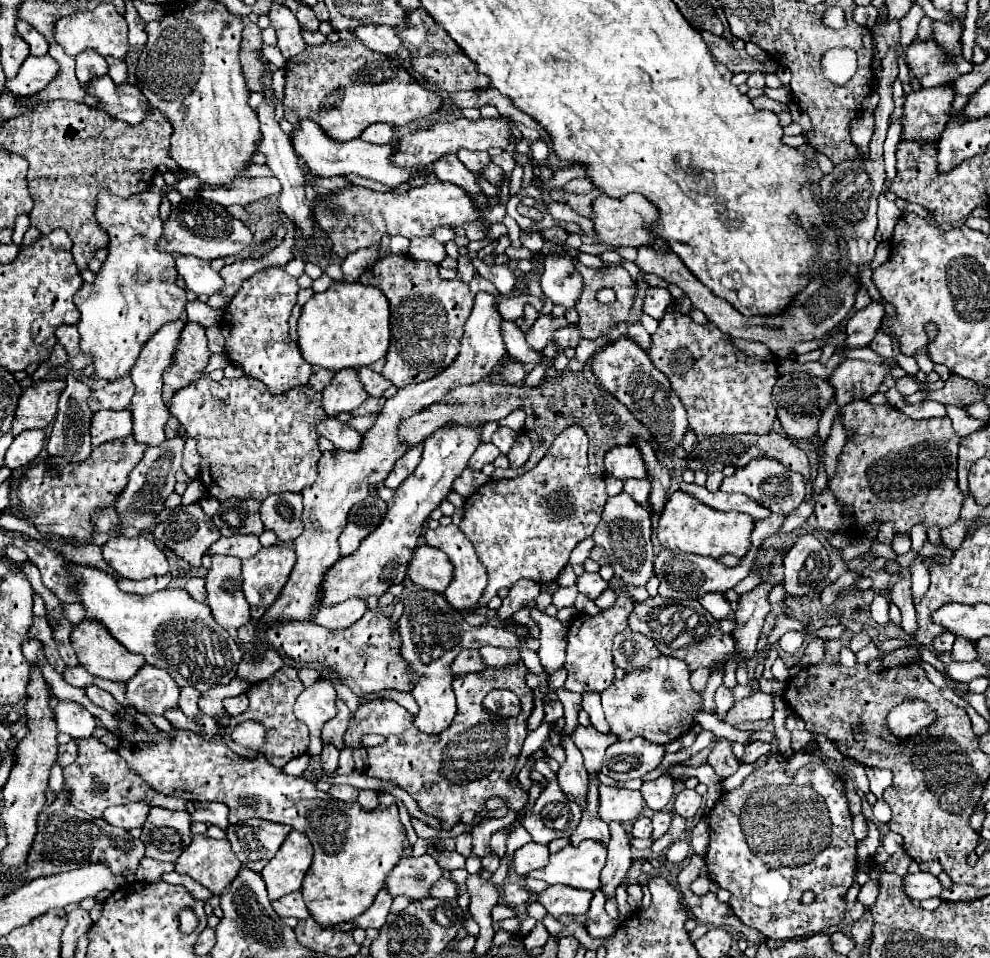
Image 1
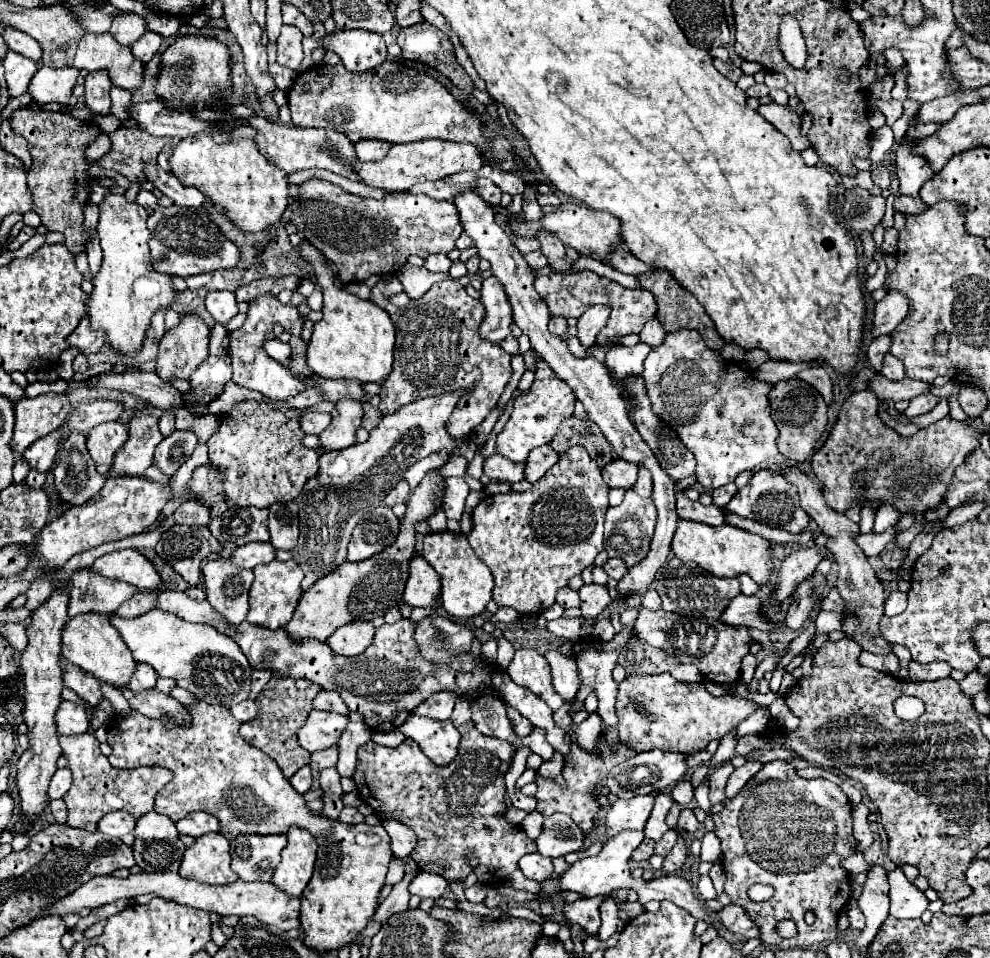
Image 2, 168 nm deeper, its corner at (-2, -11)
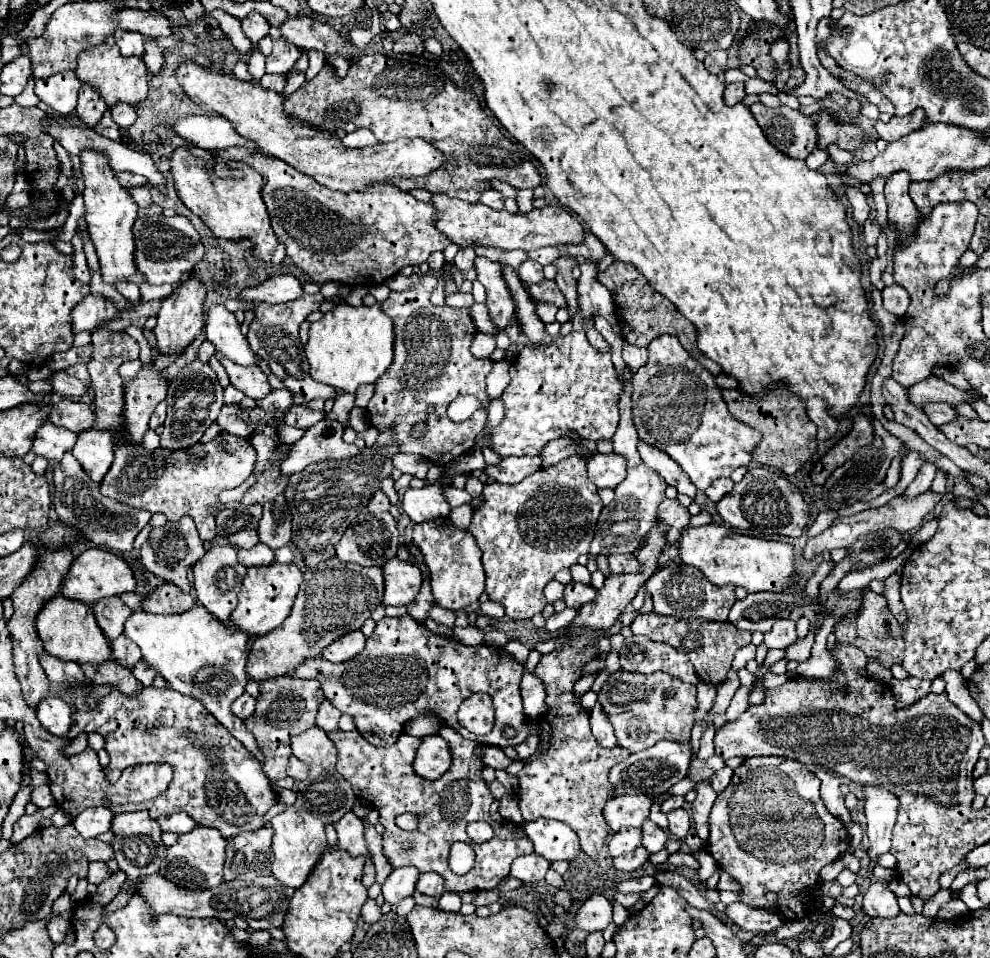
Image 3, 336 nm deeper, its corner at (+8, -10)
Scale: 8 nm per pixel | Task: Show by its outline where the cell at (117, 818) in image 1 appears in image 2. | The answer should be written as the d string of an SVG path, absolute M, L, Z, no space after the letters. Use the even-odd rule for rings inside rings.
M111 812L99 820L99 832L121 838L125 834L131 834L135 830L135 818L127 812Z

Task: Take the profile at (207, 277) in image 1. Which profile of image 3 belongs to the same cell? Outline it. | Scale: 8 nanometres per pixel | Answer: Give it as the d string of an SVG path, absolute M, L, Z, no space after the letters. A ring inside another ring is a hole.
M215 305L209 309L205 335L215 345L215 349L233 363L243 367L257 365L257 355L251 351L247 339L243 337L241 325L237 323L235 315L223 305Z

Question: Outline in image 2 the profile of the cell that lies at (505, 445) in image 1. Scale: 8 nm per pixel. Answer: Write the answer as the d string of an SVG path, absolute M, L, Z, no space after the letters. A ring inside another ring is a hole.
M539 360L533 386L529 388L527 394L523 394L513 402L511 418L505 424L505 428L497 434L497 444L495 444L497 454L513 462L525 462L525 458L533 448L547 444L555 436L555 430L559 428L561 420L573 414L573 406L575 406L573 390L565 386L565 380L559 380L559 376L555 376L555 372L551 372L543 360Z

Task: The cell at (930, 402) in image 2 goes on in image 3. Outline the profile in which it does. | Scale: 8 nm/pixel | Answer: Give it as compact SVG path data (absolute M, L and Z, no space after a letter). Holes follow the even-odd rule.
M931 403L931 405L923 405L923 411L925 415L931 419L933 425L941 427L953 419L959 417L959 413L951 407L951 405L945 405L945 403Z

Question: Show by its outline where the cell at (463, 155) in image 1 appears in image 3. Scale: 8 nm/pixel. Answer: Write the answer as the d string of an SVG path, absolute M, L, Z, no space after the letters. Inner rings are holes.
M495 189L485 191L479 201L485 203L487 207L491 207L491 209L497 209L497 211L501 211L501 209L505 207L505 197L503 197L499 191L495 191Z

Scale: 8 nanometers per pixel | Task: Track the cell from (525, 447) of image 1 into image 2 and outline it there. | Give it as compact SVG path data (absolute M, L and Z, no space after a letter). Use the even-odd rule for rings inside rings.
M547 444L531 450L531 454L525 462L525 480L531 484L537 482L557 460L559 460L559 456Z

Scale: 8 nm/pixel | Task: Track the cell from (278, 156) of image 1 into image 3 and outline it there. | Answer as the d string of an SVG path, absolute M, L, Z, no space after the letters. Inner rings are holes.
M347 303L335 305L333 311L325 313L323 319L311 323L309 343L305 355L309 361L309 375L335 387L343 393L355 393L359 385L373 385L393 363L393 321L381 311L381 305L351 307Z

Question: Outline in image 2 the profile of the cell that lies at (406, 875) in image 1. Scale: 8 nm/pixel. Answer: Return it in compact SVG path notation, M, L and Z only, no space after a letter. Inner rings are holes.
M419 872L415 876L415 880L411 880L409 884L409 894L411 896L419 896L419 898L441 898L447 890L447 880L443 880L443 876L433 874L433 872Z

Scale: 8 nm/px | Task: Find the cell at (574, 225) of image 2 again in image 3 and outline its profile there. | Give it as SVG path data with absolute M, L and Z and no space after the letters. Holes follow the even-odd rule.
M435 193L431 205L437 209L435 227L459 247L483 245L503 251L511 251L511 249L533 251L549 245L581 243L585 235L581 221L573 213L557 205L547 205L545 209L531 209L529 213L509 213L509 211L489 209L483 203L467 203L461 199L453 199L443 193Z

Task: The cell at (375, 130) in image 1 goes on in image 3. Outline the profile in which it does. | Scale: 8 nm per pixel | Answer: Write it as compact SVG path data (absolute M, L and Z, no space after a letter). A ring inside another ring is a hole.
M357 129L353 133L347 133L343 139L345 147L367 147L367 145L375 145L377 139L373 133L369 133L367 129Z

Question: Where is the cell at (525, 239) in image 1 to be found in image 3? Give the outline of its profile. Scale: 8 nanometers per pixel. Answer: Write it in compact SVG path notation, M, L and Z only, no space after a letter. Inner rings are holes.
M525 261L519 269L517 269L517 273L519 273L519 279L529 287L529 285L533 285L533 283L541 283L543 279L545 279L545 275L543 275L543 267L537 263L537 261Z

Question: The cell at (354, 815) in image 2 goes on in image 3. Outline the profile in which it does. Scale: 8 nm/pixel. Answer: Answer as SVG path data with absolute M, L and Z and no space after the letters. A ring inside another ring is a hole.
M345 813L335 825L335 831L337 831L337 837L339 837L339 849L347 851L351 857L371 857L369 849L367 849L367 843L365 843L365 837L363 837L363 821L353 813Z

